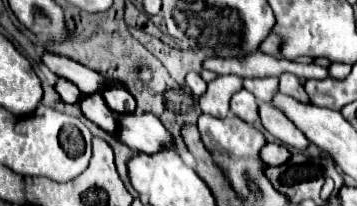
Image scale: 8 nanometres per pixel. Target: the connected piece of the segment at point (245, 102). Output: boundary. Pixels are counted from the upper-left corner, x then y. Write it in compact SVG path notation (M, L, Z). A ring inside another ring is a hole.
M239 90L237 94L233 94L233 98L231 98L231 112L235 116L239 116L241 120L249 122L249 124L259 120L259 116L257 116L257 100L247 90Z

